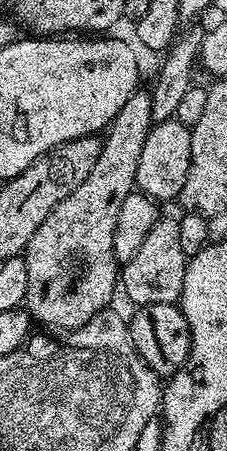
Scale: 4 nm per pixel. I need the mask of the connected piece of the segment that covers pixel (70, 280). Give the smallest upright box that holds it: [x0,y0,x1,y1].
[23,90,154,330]

